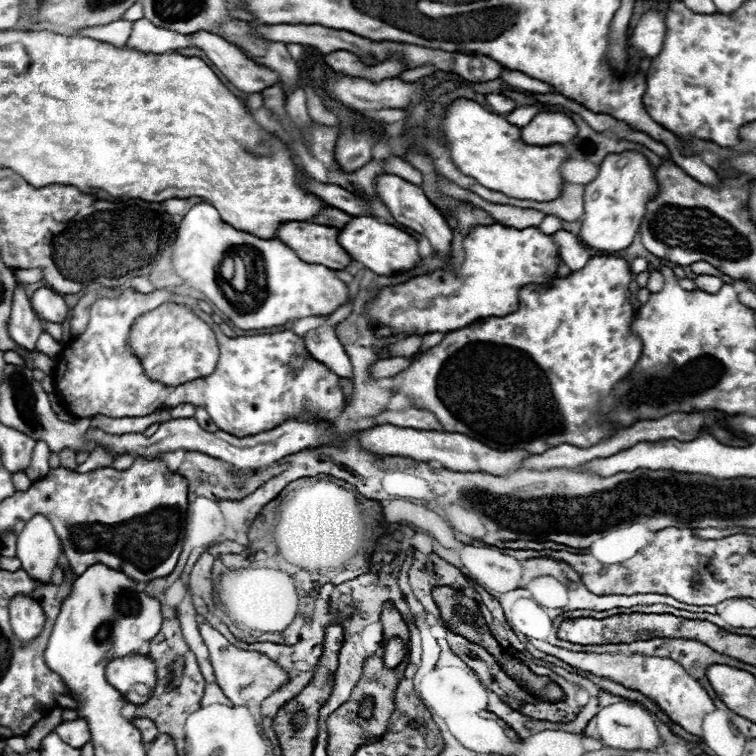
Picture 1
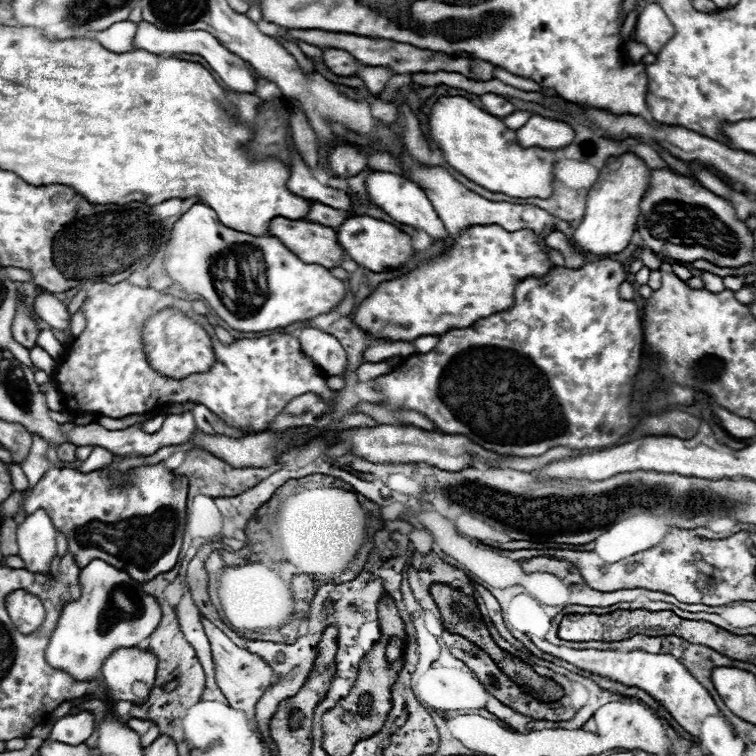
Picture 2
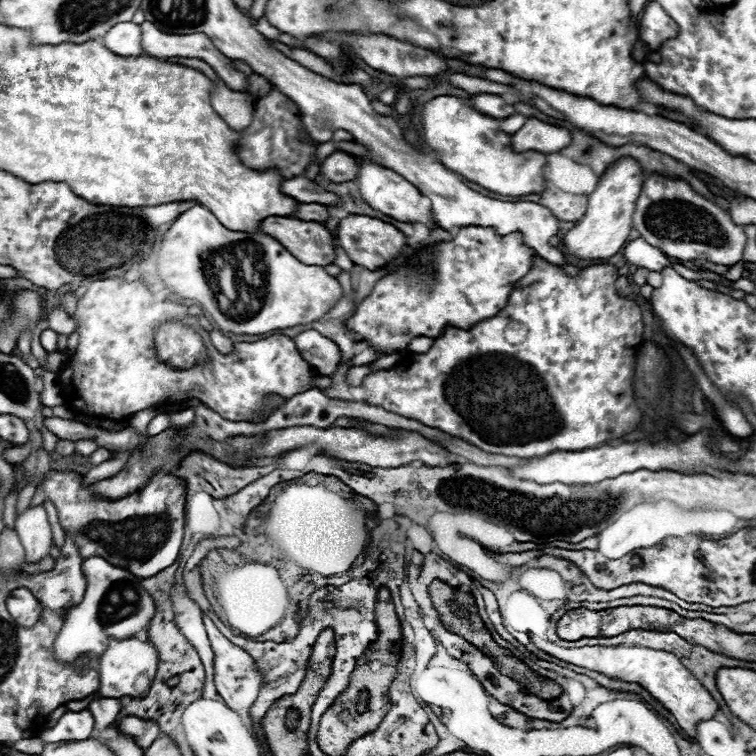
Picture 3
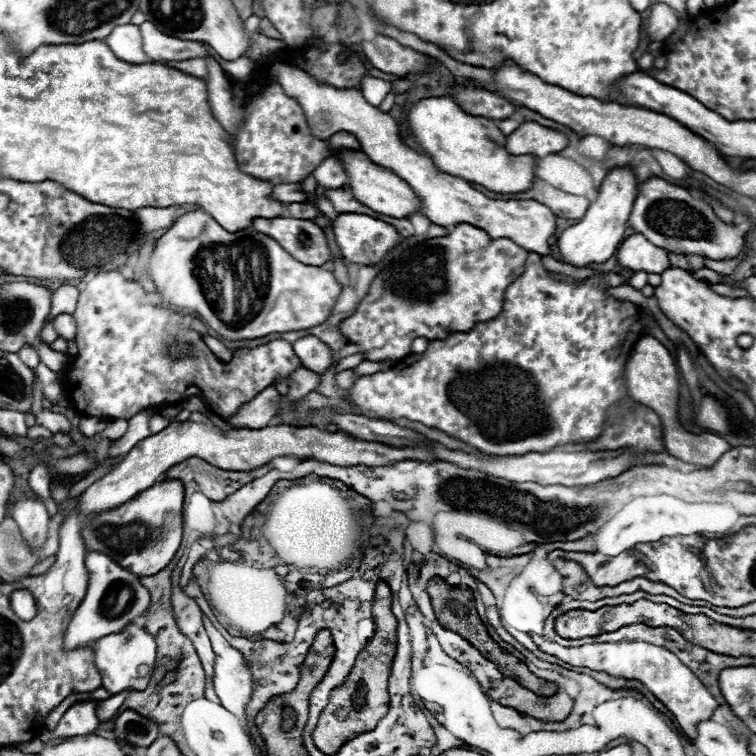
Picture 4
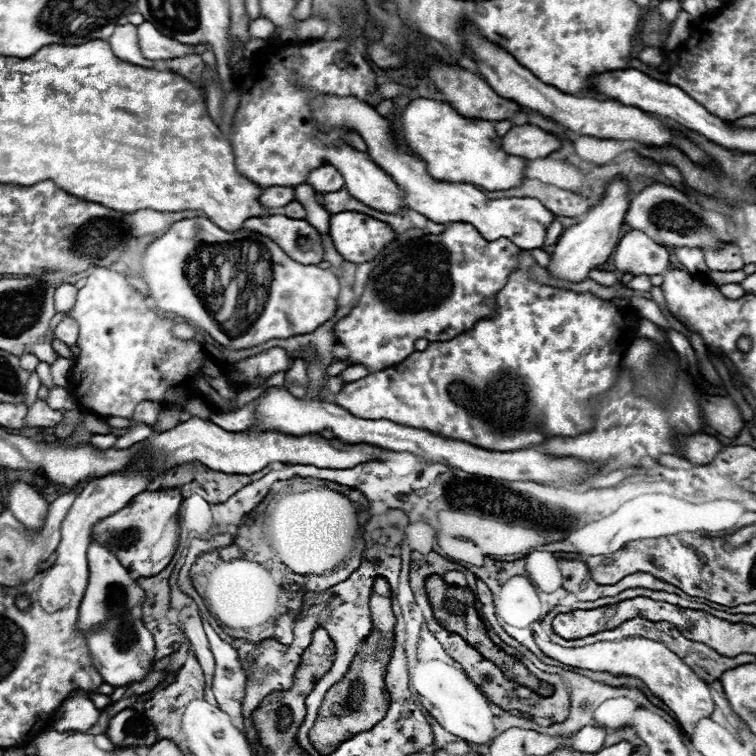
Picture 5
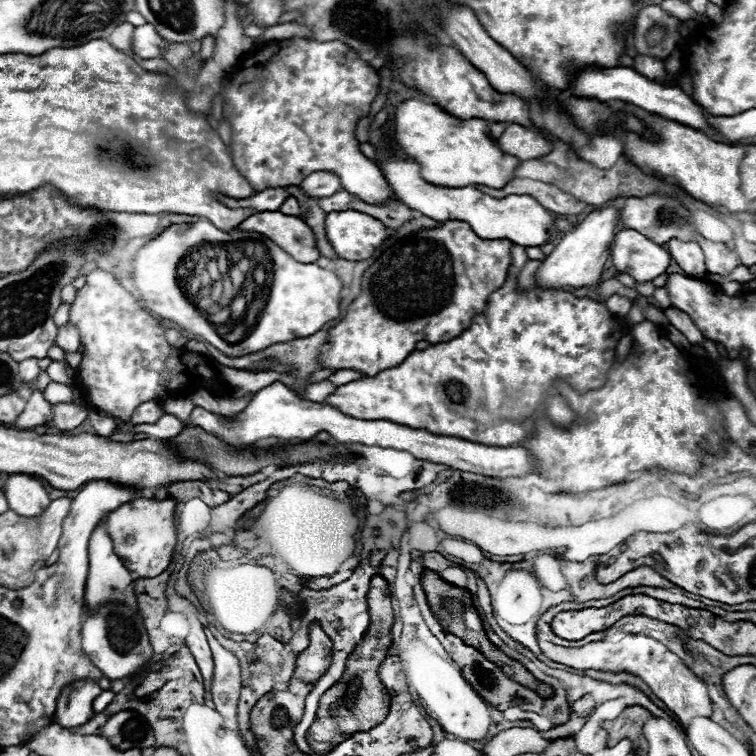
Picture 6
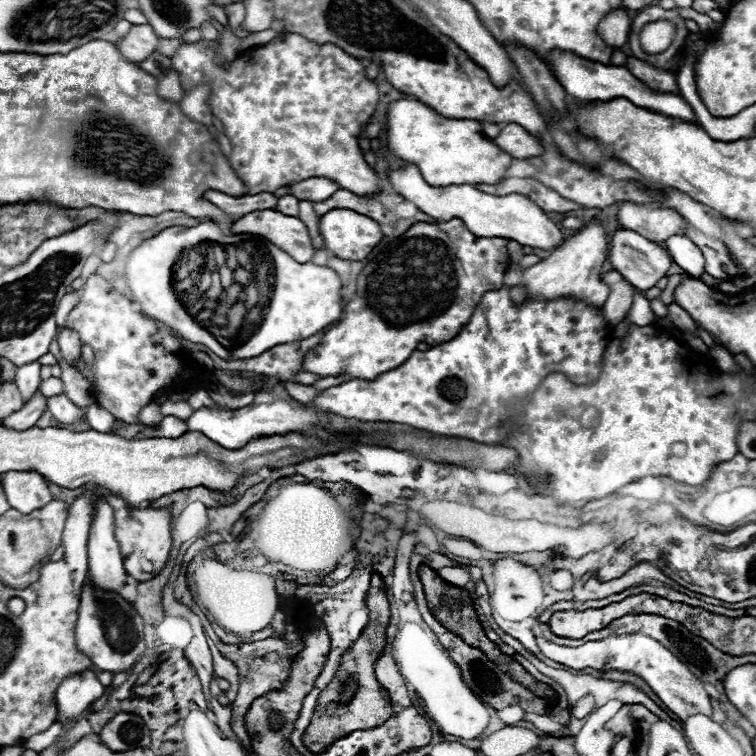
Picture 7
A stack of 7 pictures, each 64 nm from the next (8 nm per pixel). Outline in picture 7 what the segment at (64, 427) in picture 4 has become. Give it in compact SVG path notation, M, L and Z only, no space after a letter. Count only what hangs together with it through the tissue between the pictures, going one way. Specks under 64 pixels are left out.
M38 392L38 394L34 394L34 398L30 398L30 402L24 404L22 410L4 418L2 426L10 428L10 430L28 430L30 426L34 426L40 420L44 410L46 410L46 398Z

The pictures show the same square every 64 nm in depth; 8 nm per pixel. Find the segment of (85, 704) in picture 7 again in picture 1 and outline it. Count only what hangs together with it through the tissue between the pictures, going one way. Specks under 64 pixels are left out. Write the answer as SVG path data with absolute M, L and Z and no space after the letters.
M84 718L58 724L56 734L62 738L62 742L66 742L74 748L82 748L86 742L90 742L90 728Z

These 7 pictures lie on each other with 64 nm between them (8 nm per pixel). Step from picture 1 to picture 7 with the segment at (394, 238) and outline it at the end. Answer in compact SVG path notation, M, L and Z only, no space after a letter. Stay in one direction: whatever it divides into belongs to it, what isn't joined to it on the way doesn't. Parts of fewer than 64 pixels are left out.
M330 210L320 220L326 248L342 260L364 260L384 238L380 224L354 210Z

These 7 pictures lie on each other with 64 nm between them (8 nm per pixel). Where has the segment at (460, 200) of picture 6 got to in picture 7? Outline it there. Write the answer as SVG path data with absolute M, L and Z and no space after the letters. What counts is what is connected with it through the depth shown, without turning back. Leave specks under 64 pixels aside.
M414 164L402 166L398 170L388 172L388 180L390 180L392 188L402 198L412 202L424 214L428 214L428 216L432 216L436 220L460 218L462 222L466 222L470 232L476 234L476 236L482 236L482 238L508 238L508 240L520 242L522 246L532 246L532 248L540 248L540 250L558 248L564 242L562 232L546 216L546 212L540 206L536 206L530 198L526 198L522 194L492 196L492 194L480 192L478 188L474 188L470 184L434 188L428 182L424 182L418 166L414 166Z

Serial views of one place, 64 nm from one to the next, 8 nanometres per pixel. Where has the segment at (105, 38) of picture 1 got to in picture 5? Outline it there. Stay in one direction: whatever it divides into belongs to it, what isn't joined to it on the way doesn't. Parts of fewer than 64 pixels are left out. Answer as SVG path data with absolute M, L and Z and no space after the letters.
M134 24L118 26L118 30L114 30L114 34L108 38L108 44L120 60L126 60L130 64L138 64L144 68L156 66L156 62L142 56L140 46L138 46L138 28Z

